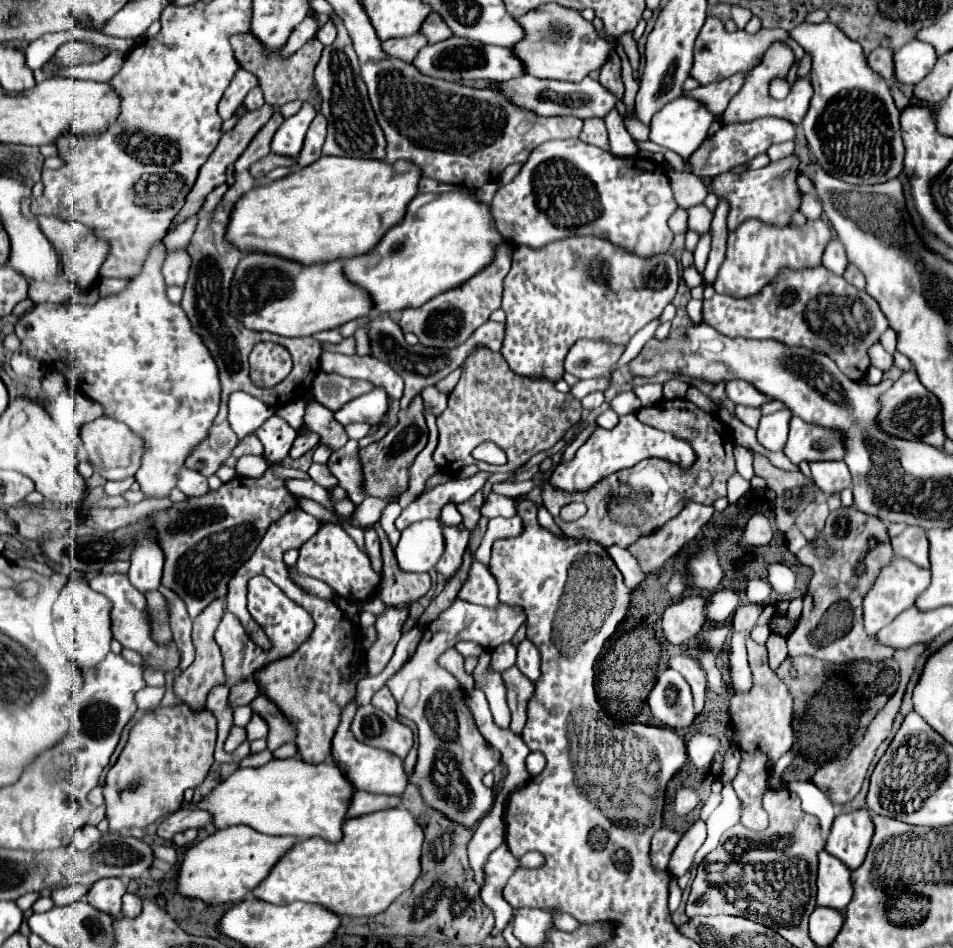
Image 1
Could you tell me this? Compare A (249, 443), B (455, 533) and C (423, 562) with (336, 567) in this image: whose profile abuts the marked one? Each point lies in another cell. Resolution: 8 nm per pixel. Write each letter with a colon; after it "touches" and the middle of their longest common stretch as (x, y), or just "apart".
A: apart
B: apart
C: apart

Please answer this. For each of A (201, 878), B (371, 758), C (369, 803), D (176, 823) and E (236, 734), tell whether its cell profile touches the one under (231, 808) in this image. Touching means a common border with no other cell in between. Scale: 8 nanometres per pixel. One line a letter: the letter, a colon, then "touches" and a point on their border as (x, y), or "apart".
A: touches (258, 831)
B: touches (343, 774)
C: touches (349, 803)
D: touches (202, 810)
E: apart

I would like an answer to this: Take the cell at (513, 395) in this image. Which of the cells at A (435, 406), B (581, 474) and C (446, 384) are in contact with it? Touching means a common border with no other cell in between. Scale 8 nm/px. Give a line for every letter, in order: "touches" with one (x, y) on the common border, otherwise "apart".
A: touches (445, 408)
B: apart
C: touches (457, 382)

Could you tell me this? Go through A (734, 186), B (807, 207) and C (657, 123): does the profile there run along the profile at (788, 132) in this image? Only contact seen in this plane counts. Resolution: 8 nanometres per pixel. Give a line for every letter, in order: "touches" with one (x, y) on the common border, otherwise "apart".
A: touches (721, 174)
B: apart
C: touches (693, 152)

